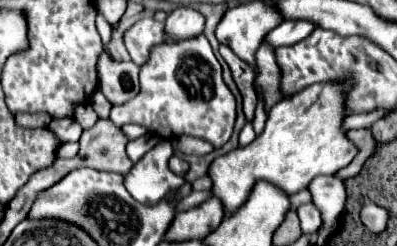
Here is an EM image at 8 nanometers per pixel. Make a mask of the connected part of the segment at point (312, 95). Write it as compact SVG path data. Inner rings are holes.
M351 78L307 86L271 108L263 134L249 146L215 158L209 168L209 176L215 184L213 194L221 198L227 214L233 214L245 204L251 188L261 178L283 188L287 194L295 194L307 188L315 176L335 174L351 164L357 156L357 146L347 140L347 130L343 128L351 86Z

